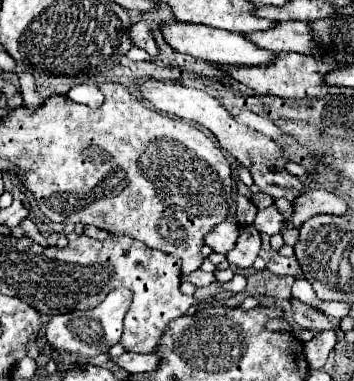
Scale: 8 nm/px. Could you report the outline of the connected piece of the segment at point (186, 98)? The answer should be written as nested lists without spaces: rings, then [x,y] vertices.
[[[136,78],[136,88],[144,96],[144,100],[148,100],[156,110],[184,118],[188,122],[196,122],[196,124],[208,128],[216,136],[216,140],[220,142],[220,148],[228,150],[244,168],[250,170],[256,186],[264,194],[268,194],[272,198],[284,196],[288,202],[294,202],[294,198],[304,190],[300,180],[284,170],[286,158],[280,156],[280,148],[276,146],[276,142],[268,136],[244,126],[244,124],[238,124],[226,112],[226,108],[222,104],[218,104],[218,100],[212,98],[208,92],[196,90],[196,88],[186,88],[186,86],[180,86],[174,82],[158,82],[154,78]]]

